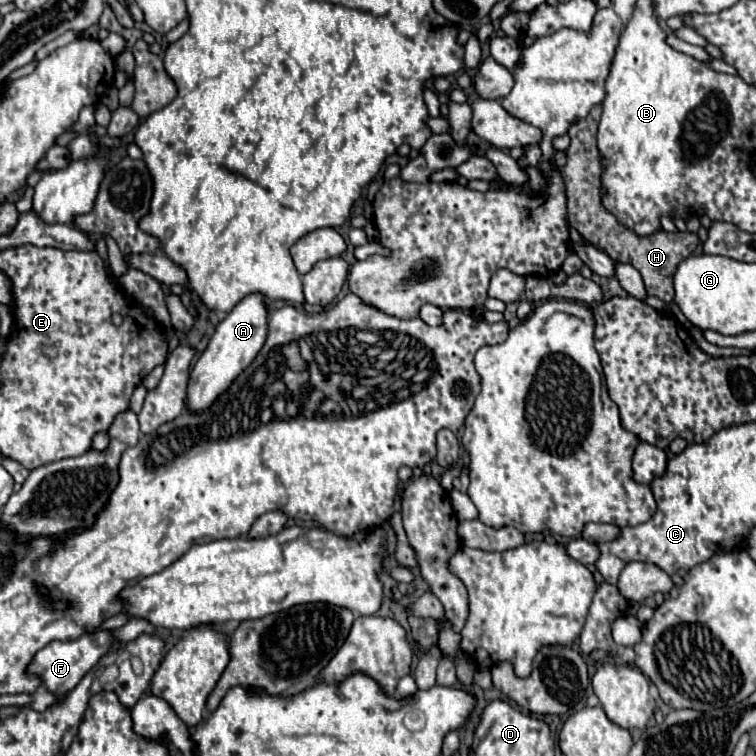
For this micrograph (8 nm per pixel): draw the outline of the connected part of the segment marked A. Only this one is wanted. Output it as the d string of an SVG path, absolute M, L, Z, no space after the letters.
M259 293L247 295L241 299L233 311L217 325L207 349L201 353L199 361L195 363L189 383L187 383L187 397L185 397L185 407L191 413L201 413L209 409L223 391L235 381L235 377L245 371L259 349L263 347L267 337L267 311L265 311L265 301Z

